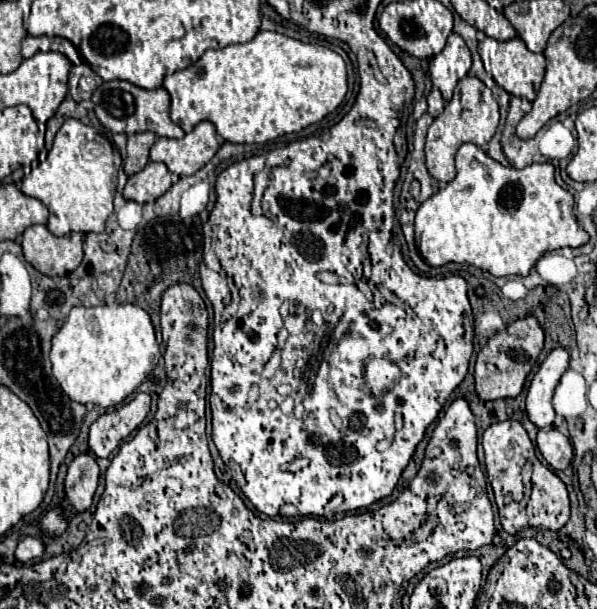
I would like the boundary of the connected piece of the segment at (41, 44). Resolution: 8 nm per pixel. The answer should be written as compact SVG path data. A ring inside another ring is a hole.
M28 35L22 41L22 57L28 59L38 51L50 51L50 39L48 37L32 37L32 35Z

